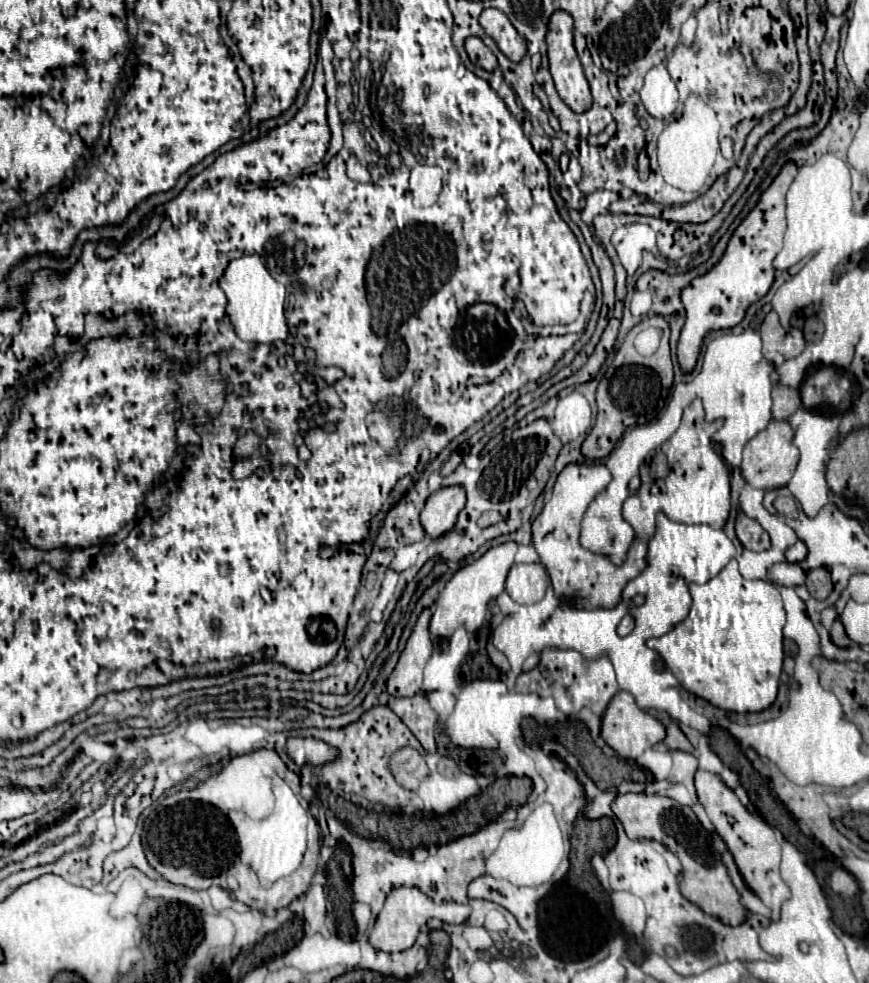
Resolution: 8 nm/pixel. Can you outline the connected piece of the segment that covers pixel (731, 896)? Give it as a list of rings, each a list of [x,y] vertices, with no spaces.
[[[678,856],[682,862],[682,872],[680,872],[680,892],[684,898],[692,900],[692,904],[700,906],[706,914],[720,918],[724,924],[738,926],[746,918],[746,908],[740,904],[740,894],[734,888],[732,880],[728,878],[728,872],[722,864],[718,866],[702,866],[698,864],[692,856]]]

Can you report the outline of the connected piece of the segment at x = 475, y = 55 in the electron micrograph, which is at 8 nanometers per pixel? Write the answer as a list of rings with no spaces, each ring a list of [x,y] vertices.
[[[470,36],[466,40],[466,52],[468,52],[472,64],[476,64],[476,66],[480,66],[480,68],[484,68],[488,72],[492,72],[492,70],[498,68],[496,56],[484,46],[484,42],[478,36]]]

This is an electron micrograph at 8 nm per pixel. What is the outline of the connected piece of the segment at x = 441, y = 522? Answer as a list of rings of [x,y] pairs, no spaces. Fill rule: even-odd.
[[[446,486],[436,490],[420,514],[422,526],[432,538],[442,536],[456,524],[458,512],[464,508],[464,504],[466,492],[462,486]]]

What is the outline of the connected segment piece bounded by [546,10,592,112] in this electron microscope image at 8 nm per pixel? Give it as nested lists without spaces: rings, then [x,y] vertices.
[[[556,10],[548,22],[548,34],[546,34],[546,44],[548,44],[548,60],[550,60],[550,74],[554,78],[556,90],[560,98],[574,110],[574,112],[584,112],[592,104],[590,96],[590,86],[584,76],[582,64],[578,60],[578,54],[574,50],[572,42],[572,16],[564,10]]]

